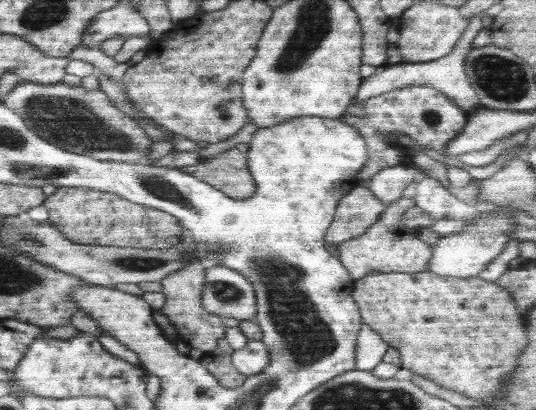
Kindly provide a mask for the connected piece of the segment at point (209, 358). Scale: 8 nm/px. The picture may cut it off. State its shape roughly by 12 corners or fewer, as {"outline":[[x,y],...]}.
{"outline":[[225,338],[200,362],[229,389],[246,376],[231,361],[233,348]]}

